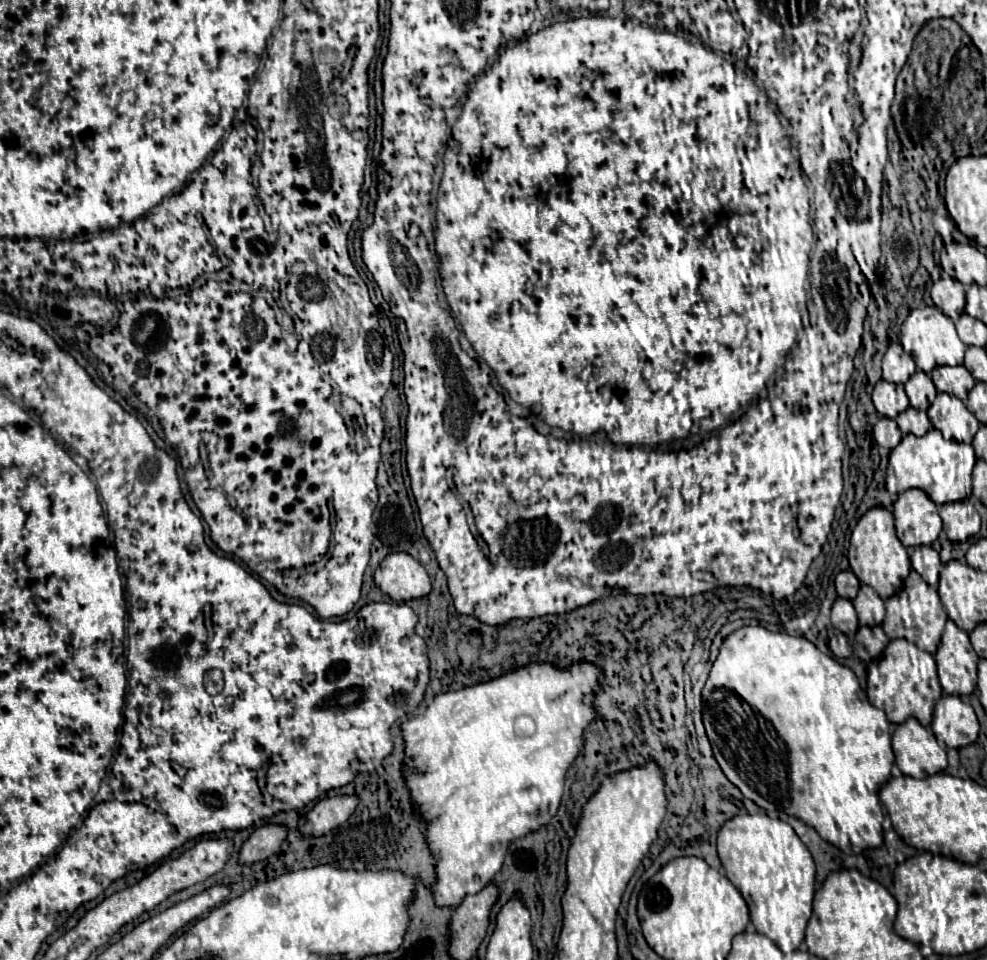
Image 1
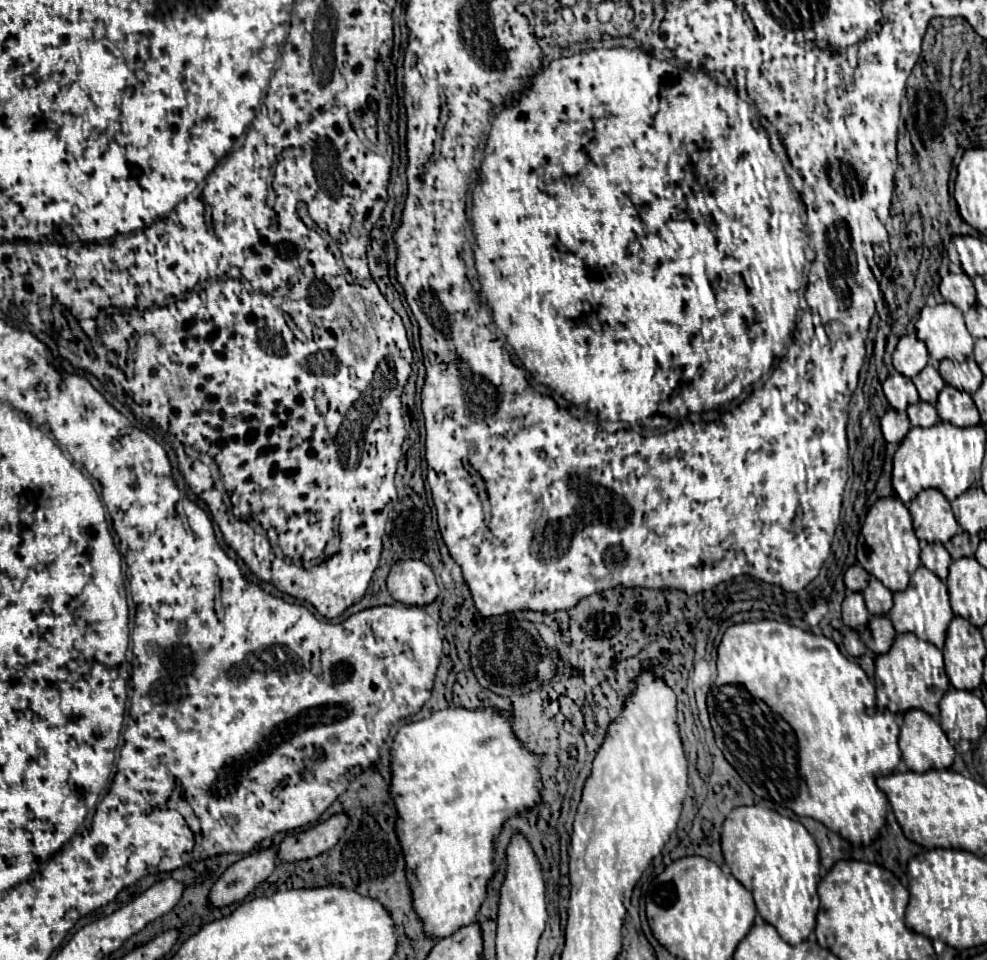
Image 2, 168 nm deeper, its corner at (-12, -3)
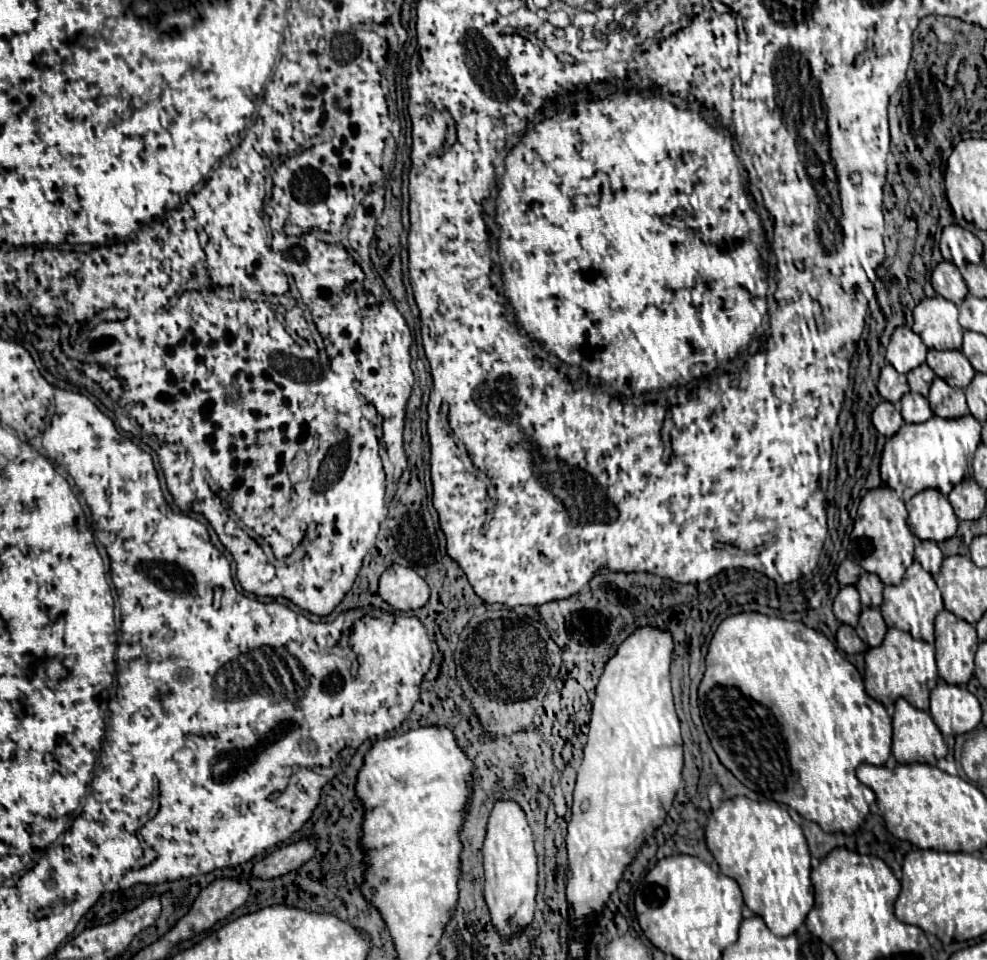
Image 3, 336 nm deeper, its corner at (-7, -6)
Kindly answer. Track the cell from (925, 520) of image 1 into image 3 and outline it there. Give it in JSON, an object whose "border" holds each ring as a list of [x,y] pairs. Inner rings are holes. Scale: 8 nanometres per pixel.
{"border":[[[927,488],[915,494],[907,502],[909,512],[909,530],[921,540],[943,542],[957,532],[959,518],[955,516],[947,496],[939,494],[939,490]]]}

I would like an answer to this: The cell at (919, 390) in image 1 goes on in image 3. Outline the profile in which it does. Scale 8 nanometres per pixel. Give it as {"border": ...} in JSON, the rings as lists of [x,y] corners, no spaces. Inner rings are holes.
{"border":[[[921,364],[921,366],[917,366],[915,370],[911,370],[911,372],[907,374],[911,392],[919,392],[919,394],[923,394],[923,396],[929,394],[929,386],[931,386],[933,378],[935,378],[935,374],[933,374],[933,370],[931,370],[927,364]]]}

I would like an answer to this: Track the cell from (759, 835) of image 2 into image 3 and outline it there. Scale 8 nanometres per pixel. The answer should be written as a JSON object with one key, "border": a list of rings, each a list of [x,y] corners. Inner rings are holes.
{"border":[[[735,796],[711,812],[705,826],[705,842],[719,864],[721,874],[737,880],[743,888],[745,906],[761,916],[767,928],[777,936],[793,934],[813,906],[809,848],[799,824],[795,824],[785,808],[767,802]]]}

